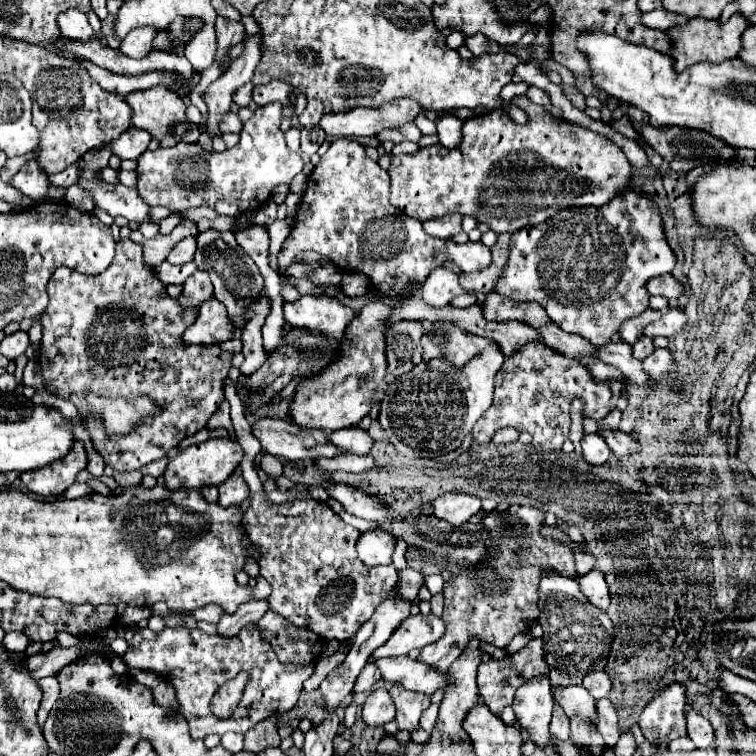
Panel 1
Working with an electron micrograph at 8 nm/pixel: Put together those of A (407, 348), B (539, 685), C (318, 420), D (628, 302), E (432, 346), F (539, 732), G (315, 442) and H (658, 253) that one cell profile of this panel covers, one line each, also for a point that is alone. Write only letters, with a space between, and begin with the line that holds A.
A
B F
C
D H
E
G

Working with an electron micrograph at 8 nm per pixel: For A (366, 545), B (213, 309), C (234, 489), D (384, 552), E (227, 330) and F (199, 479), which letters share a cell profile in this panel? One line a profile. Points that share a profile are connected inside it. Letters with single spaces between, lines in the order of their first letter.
A D
B E
C
F

